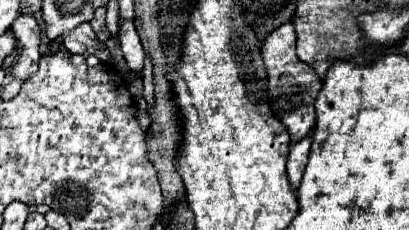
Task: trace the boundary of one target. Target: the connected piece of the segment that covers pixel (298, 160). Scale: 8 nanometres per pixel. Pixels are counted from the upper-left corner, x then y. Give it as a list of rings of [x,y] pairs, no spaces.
[[[311,136],[303,138],[301,142],[291,146],[289,158],[287,158],[287,176],[289,176],[289,184],[293,190],[299,188],[305,164],[307,164],[307,154],[309,154],[309,146],[311,146]]]

